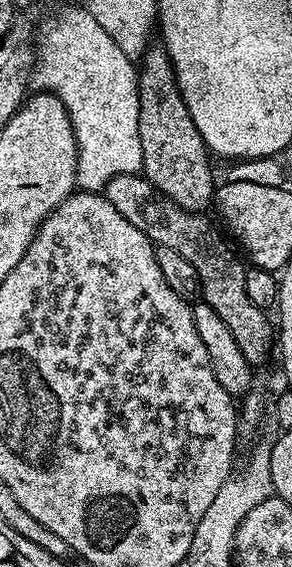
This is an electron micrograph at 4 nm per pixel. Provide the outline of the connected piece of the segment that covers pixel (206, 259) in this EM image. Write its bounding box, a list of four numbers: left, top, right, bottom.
[103,173,275,367]

